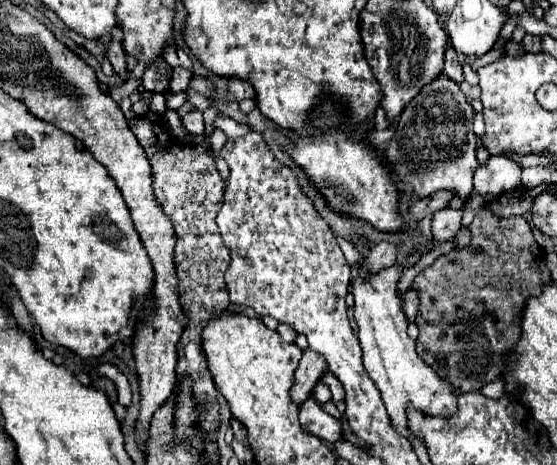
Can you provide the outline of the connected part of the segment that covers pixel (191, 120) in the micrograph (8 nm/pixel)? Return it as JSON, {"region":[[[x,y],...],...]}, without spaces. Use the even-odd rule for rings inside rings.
{"region":[[[190,110],[188,114],[182,116],[182,124],[190,134],[204,134],[204,118],[200,110]]]}

